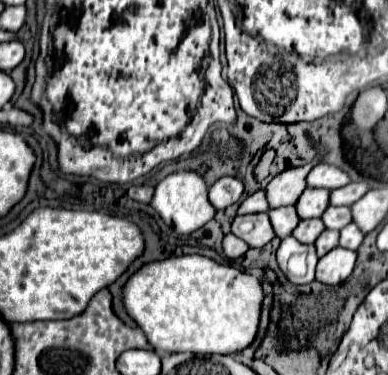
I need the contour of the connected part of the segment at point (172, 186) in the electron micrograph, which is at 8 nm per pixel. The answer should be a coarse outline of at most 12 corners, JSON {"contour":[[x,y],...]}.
{"contour":[[198,173],[164,177],[150,207],[178,235],[212,219]]}

